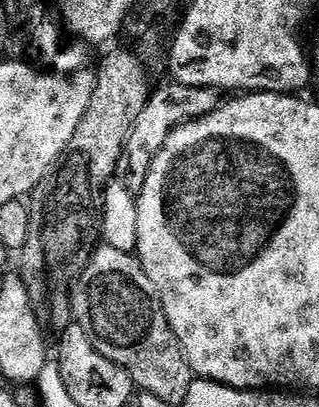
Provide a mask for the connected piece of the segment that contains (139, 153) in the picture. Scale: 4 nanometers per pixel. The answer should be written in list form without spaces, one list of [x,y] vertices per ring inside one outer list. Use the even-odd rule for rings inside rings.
[[[177,82],[169,83],[163,88],[155,87],[151,91],[150,101],[146,103],[144,110],[140,110],[140,118],[136,118],[136,126],[132,126],[125,144],[125,151],[118,158],[116,180],[133,194],[141,192],[148,178],[148,170],[156,154],[170,137],[170,133],[179,128],[181,124],[207,116],[220,104],[220,99],[218,100],[220,92],[217,88],[197,88],[196,86],[184,86]]]

